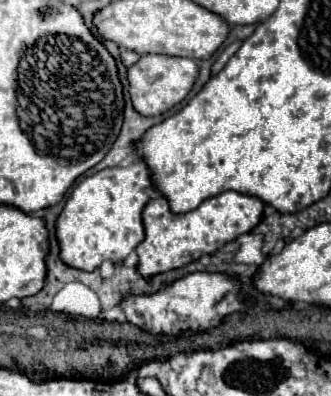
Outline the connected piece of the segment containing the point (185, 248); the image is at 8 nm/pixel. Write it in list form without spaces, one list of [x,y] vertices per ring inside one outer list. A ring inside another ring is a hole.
[[[224,191],[216,197],[210,197],[194,211],[188,211],[182,215],[170,213],[164,197],[156,197],[148,201],[148,205],[142,211],[142,223],[144,223],[146,237],[136,247],[140,275],[146,281],[152,281],[152,277],[160,273],[180,269],[184,265],[198,261],[204,255],[216,253],[226,243],[238,239],[244,233],[250,233],[252,227],[260,223],[262,209],[264,209],[264,203],[260,199],[248,197],[236,191]]]

